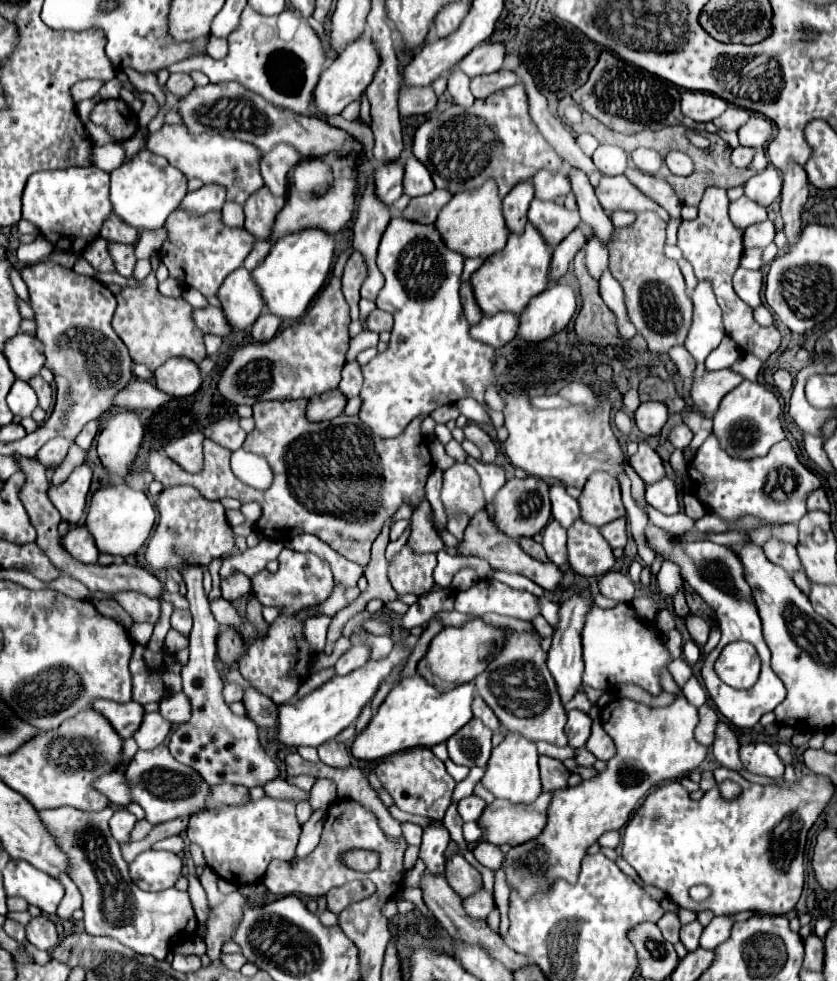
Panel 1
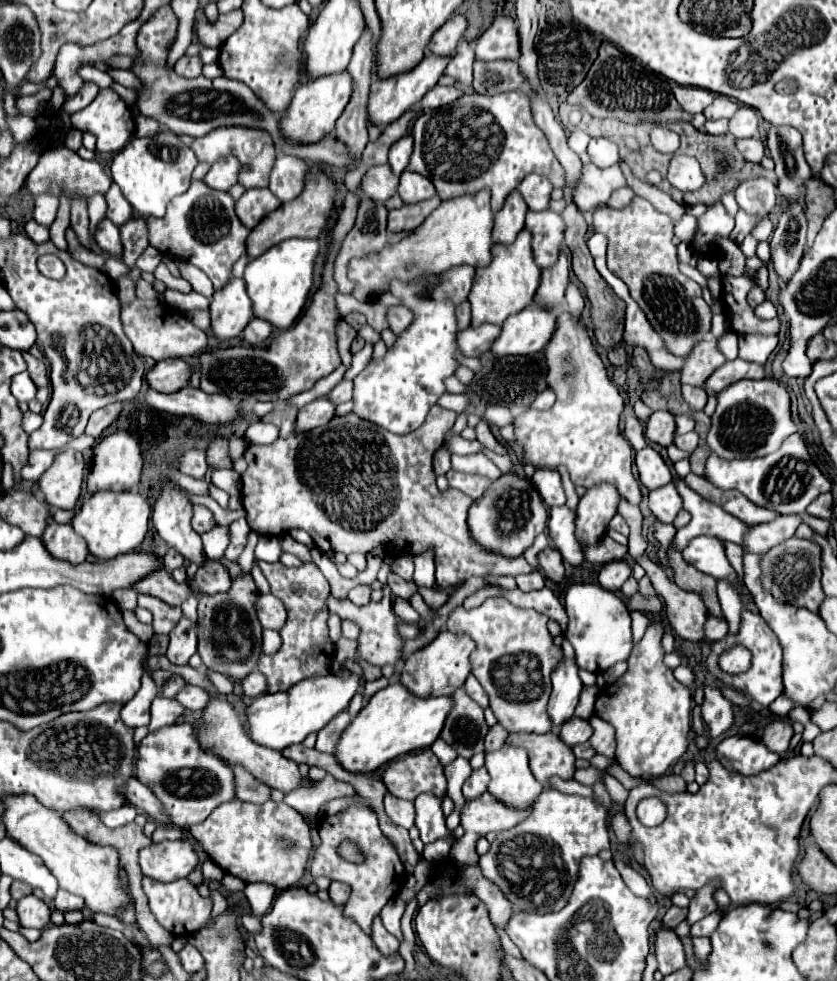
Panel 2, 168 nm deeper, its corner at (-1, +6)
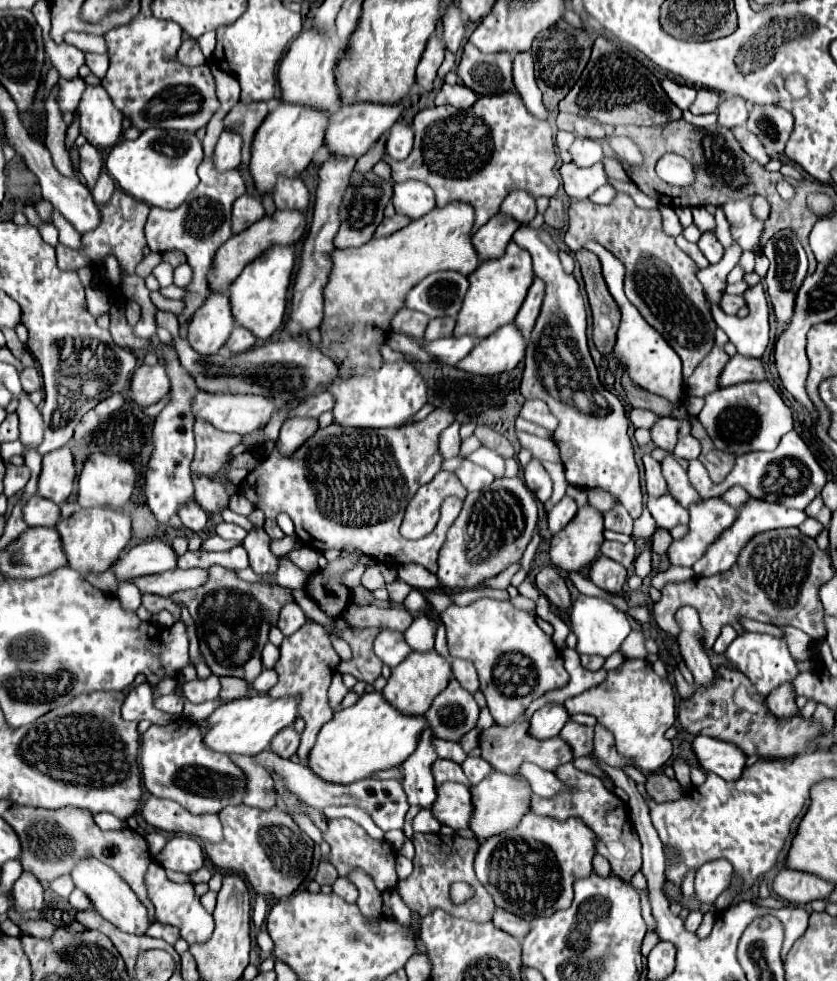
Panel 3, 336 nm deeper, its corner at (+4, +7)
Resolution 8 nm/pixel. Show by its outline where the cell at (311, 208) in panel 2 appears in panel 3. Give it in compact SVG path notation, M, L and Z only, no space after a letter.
M275 211L271 217L263 217L261 221L253 223L249 229L245 229L239 235L233 235L229 241L225 241L215 257L213 257L213 277L209 277L209 291L211 293L225 293L229 285L239 277L243 267L251 263L257 255L265 253L265 249L273 245L293 245L297 243L305 233L305 215L295 211Z

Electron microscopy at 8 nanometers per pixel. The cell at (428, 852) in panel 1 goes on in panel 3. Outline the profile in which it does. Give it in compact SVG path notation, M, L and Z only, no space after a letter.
M429 725L425 727L425 733L421 735L421 741L417 743L417 749L407 761L401 765L405 777L403 777L403 789L409 797L409 805L421 805L431 807L437 791L435 781L431 775L431 763L437 759L435 747L433 747L433 733L429 733Z

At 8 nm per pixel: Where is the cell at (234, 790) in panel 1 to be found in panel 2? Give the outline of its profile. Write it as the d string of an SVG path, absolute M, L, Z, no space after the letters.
M234 768L234 784L236 784L236 798L252 804L262 804L270 800L270 788L248 774L244 768Z

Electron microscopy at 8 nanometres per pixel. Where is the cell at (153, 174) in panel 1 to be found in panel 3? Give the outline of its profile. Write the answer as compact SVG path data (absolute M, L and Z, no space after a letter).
M147 129L135 141L119 141L111 149L105 161L105 169L117 181L117 185L135 199L147 205L175 209L199 185L197 167L201 161L203 145L195 133Z

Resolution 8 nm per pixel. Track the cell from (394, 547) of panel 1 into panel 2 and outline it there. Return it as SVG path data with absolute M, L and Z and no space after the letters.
M387 554L377 575L378 581L383 585L383 598L380 602L370 602L366 606L356 606L350 600L336 600L332 596L328 598L328 610L330 612L336 612L344 620L352 620L360 626L356 654L358 654L358 658L362 658L362 660L366 660L368 664L374 664L374 666L384 666L384 664L394 666L400 658L400 648L402 648L402 638L396 634L398 618L392 612L392 593L387 583L387 577L392 572L391 564L393 560L394 556Z

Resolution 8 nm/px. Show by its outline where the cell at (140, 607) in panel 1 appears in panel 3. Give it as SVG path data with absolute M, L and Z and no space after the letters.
M143 595L143 607L149 611L149 613L159 613L163 609L167 609L169 613L173 613L177 619L181 615L179 611L179 605L169 601L169 597L161 597L161 595Z

